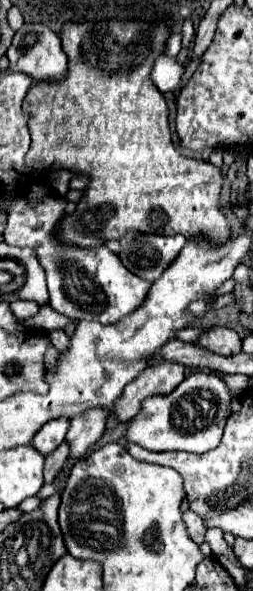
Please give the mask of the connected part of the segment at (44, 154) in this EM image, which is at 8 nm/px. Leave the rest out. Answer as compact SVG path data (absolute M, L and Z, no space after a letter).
M99 21L99 23L65 23L61 33L63 51L69 57L69 73L63 83L35 83L23 99L23 111L29 115L31 149L25 157L27 169L67 169L75 175L87 175L89 187L71 215L63 215L55 237L65 245L97 249L109 239L119 241L127 231L155 235L185 235L225 243L229 225L219 211L221 169L211 163L187 159L171 143L165 97L151 83L151 65L165 49L169 29L165 23L139 21Z

